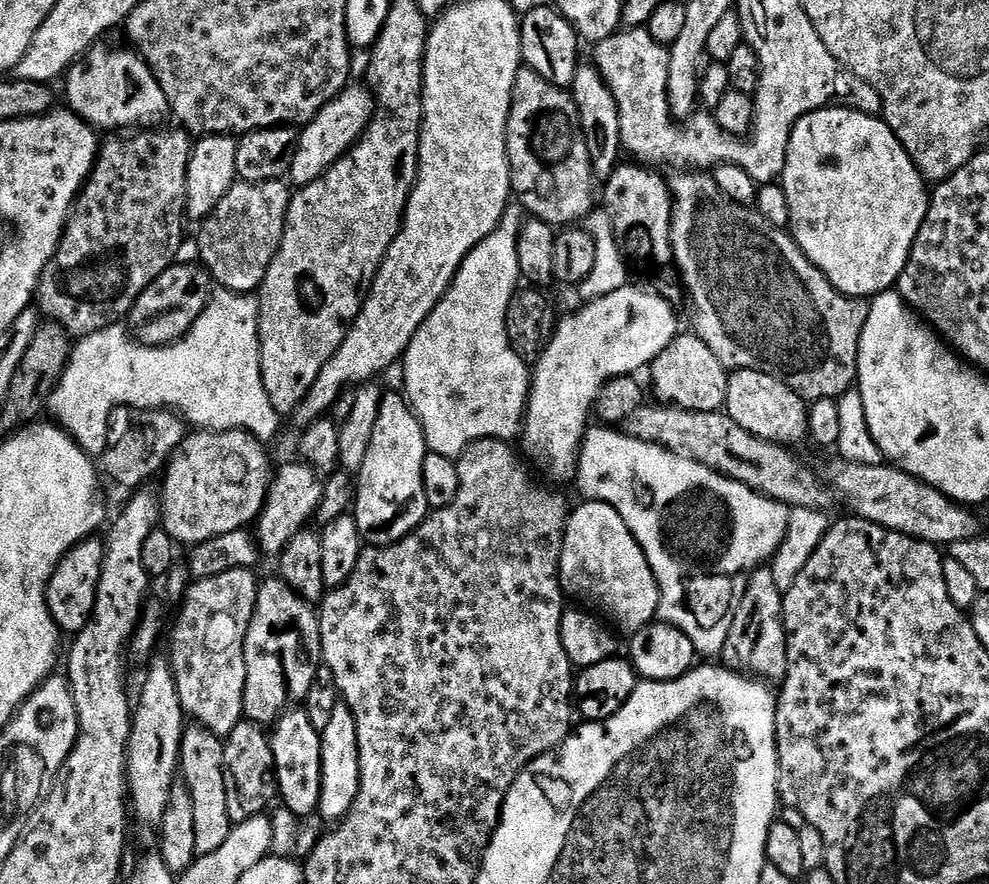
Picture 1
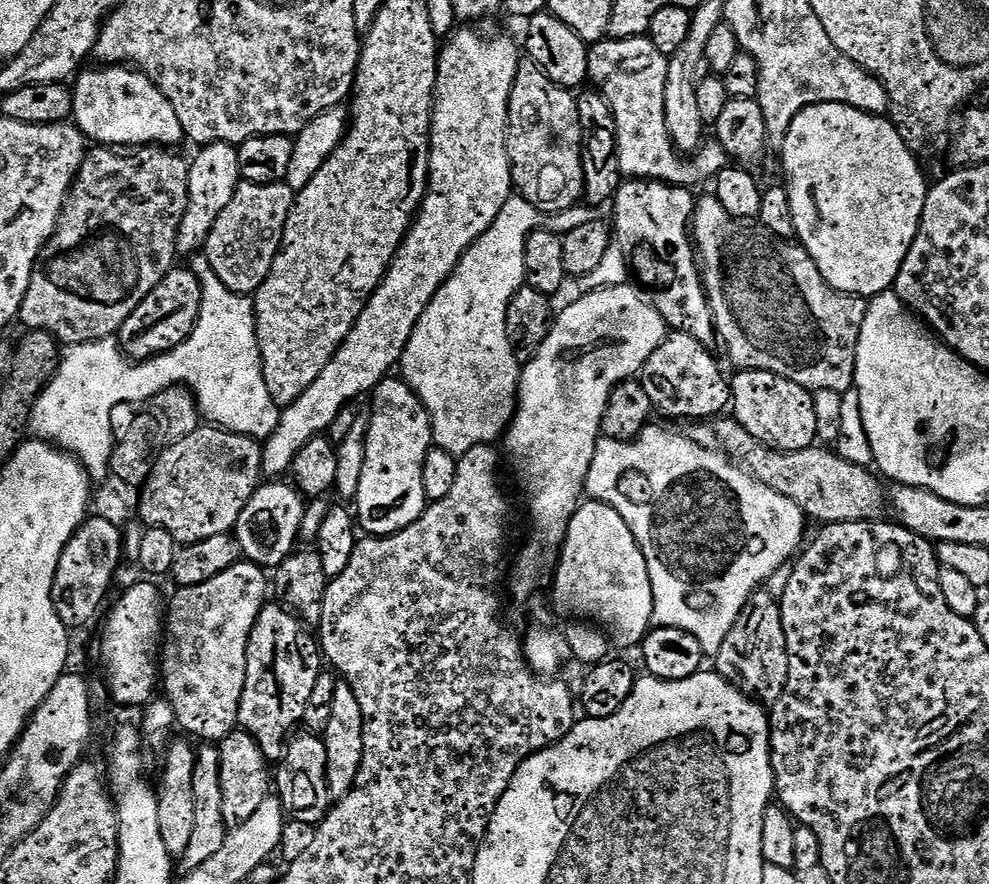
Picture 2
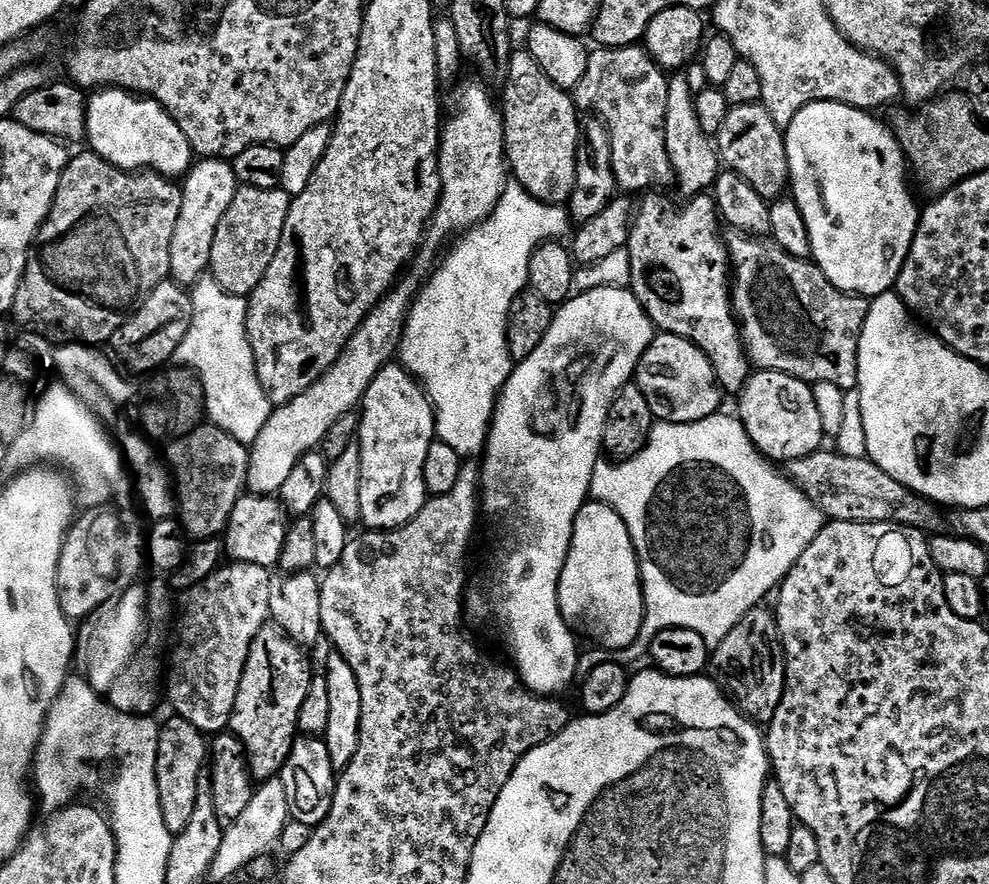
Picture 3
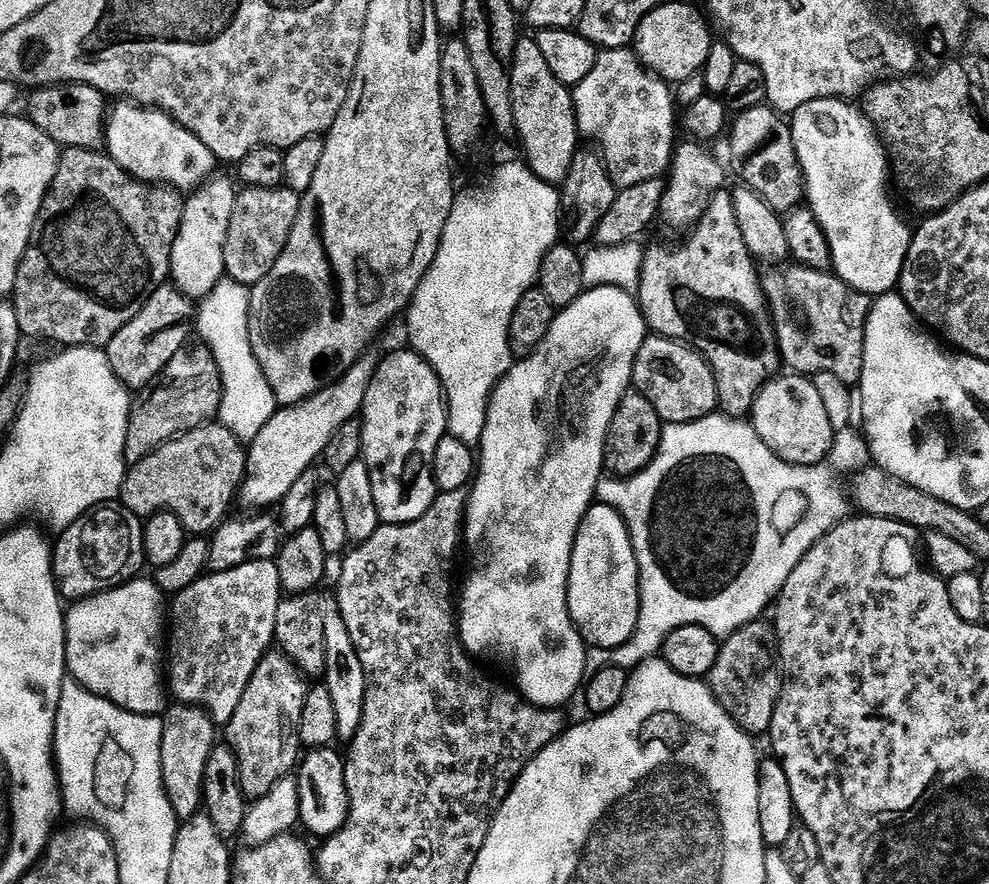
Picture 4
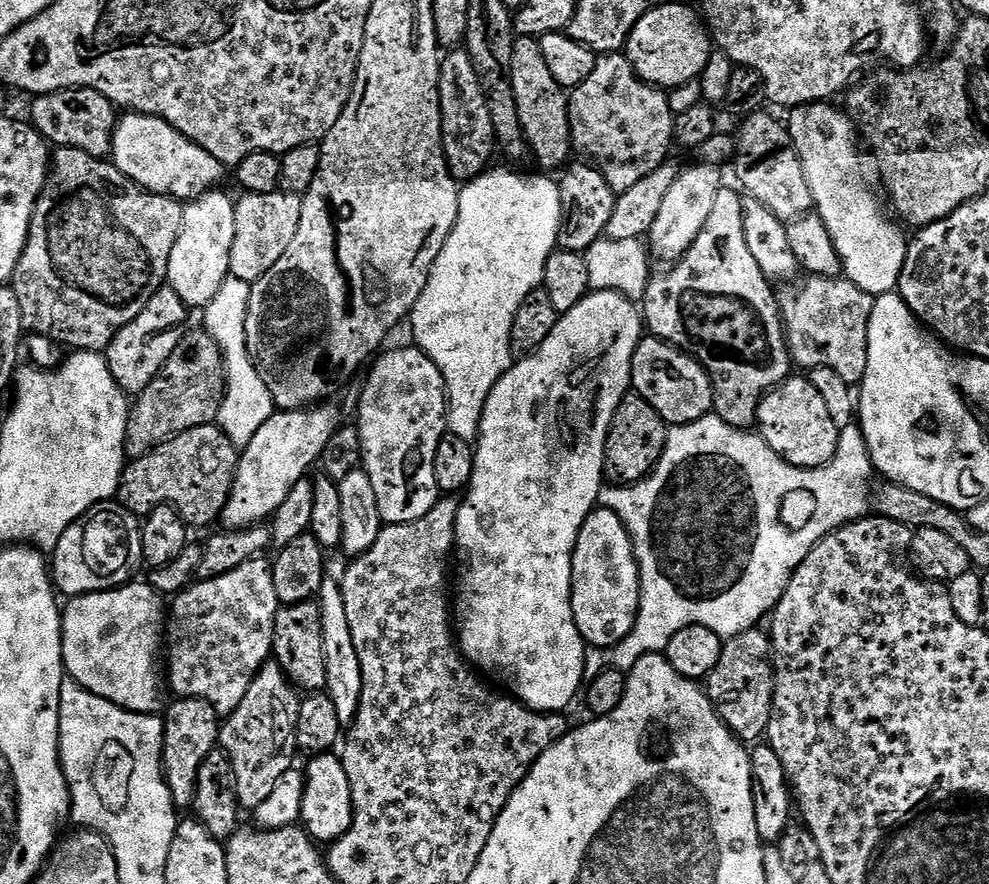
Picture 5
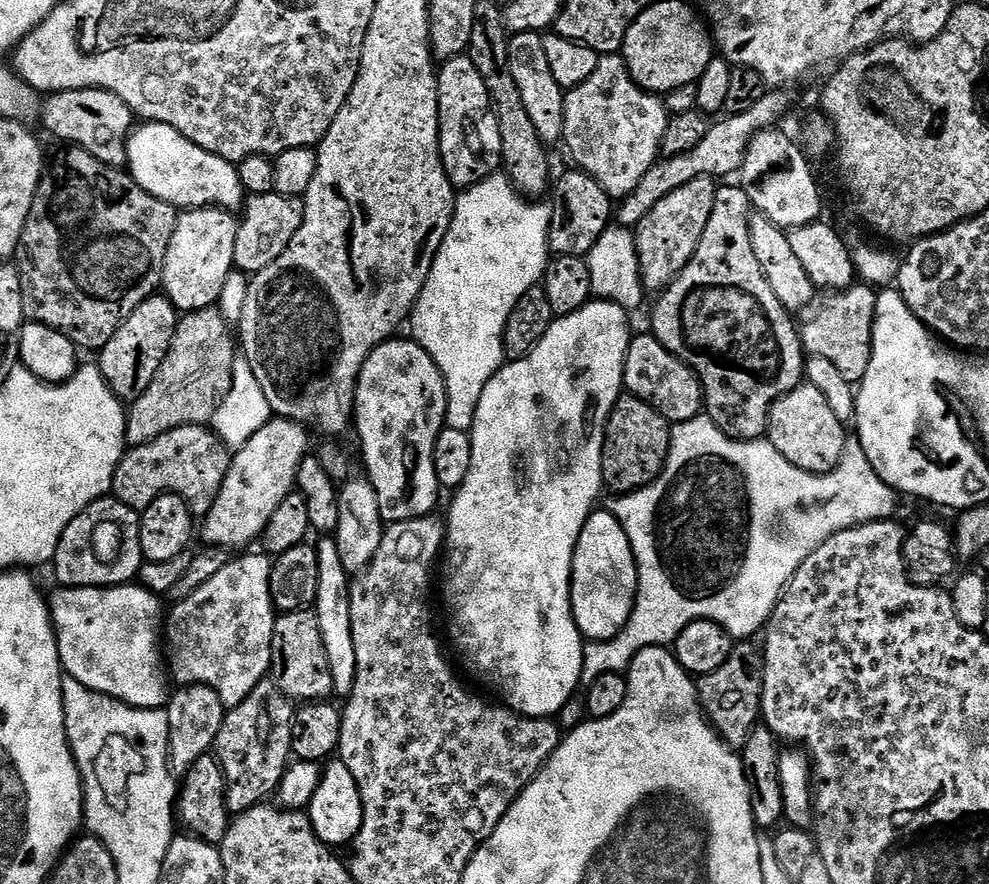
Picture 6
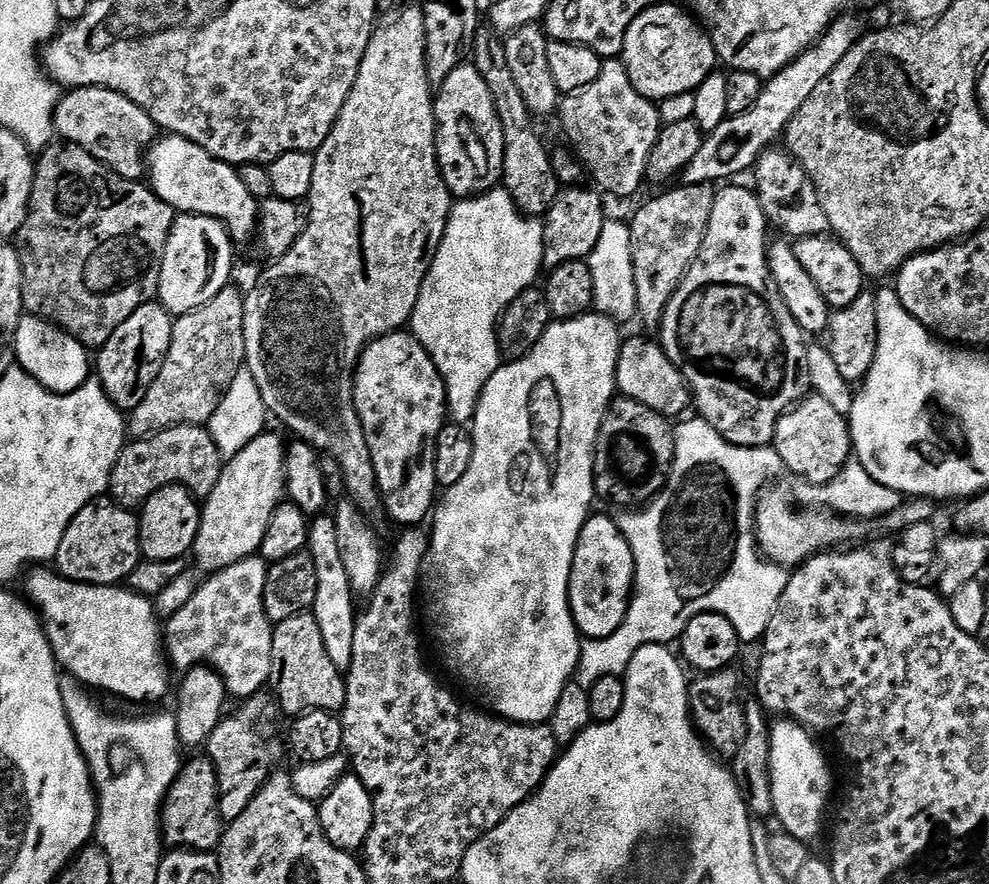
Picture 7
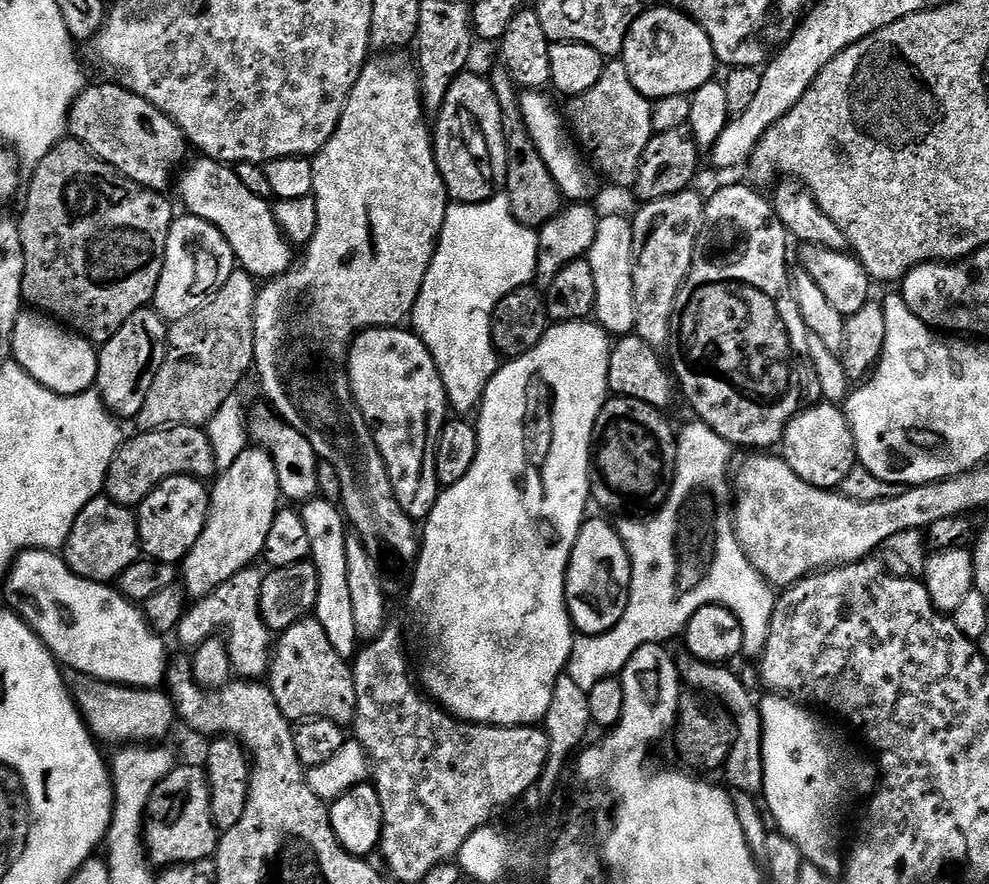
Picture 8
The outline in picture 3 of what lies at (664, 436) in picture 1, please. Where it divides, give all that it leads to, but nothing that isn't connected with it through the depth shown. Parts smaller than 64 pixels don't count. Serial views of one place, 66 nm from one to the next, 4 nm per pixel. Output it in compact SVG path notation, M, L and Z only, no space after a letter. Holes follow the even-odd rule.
M821 450L806 458L787 461L786 475L792 483L815 502L828 520L845 520L863 524L900 524L917 528L922 534L945 531L944 516L931 500L910 491L902 482L890 478L873 460L844 457L837 450Z

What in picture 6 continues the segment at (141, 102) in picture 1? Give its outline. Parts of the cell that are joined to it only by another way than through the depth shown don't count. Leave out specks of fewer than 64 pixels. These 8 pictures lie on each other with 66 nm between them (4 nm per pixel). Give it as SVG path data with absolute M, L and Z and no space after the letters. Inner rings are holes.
M144 122L128 137L127 171L134 182L177 210L222 208L240 210L245 207L246 193L238 178L236 165L218 158L202 146L190 142L174 126Z

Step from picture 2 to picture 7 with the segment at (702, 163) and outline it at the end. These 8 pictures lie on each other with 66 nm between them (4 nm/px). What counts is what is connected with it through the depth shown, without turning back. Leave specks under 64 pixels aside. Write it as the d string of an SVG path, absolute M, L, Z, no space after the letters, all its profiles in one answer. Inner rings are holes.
M620 58L604 60L602 70L590 86L582 86L582 90L567 93L561 99L558 109L560 128L568 139L574 155L580 159L580 164L592 175L592 180L601 193L609 192L612 196L632 196L640 187L645 187L648 175L648 159L650 150L654 150L654 142L658 142L662 123L660 109L653 101L638 94L627 76L626 66Z

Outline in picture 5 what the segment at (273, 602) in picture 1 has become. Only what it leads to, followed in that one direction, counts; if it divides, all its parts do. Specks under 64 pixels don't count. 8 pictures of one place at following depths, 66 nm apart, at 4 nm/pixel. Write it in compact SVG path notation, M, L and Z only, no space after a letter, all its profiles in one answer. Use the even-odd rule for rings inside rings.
M269 662L260 667L260 672L250 682L250 690L246 690L246 698L238 702L238 710L234 710L220 725L219 747L230 758L230 766L234 770L234 786L236 797L241 809L255 810L270 798L274 786L288 772L293 771L292 764L298 757L296 746L296 727L298 726L298 710L300 709L301 697L286 673L280 669L279 664Z

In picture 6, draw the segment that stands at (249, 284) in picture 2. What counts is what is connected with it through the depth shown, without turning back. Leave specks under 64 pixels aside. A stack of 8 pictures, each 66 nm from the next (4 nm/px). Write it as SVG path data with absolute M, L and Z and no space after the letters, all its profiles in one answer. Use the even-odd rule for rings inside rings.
M271 192L249 197L245 201L242 215L236 231L234 266L245 275L253 276L285 252L294 234L304 224L305 208L299 197Z

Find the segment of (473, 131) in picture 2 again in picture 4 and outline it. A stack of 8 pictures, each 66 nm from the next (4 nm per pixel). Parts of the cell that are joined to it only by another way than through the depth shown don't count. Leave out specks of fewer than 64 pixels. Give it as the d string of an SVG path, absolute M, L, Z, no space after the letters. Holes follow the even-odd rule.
M360 355L347 372L325 383L310 398L277 407L270 422L266 422L266 426L262 426L262 430L258 430L256 437L247 445L248 465L244 467L242 496L250 503L257 504L260 510L271 509L268 508L271 504L272 507L279 505L280 499L294 486L294 482L308 472L313 467L312 463L327 450L336 431L360 416L360 407L364 404L366 390L370 390L370 378L374 378L377 363L377 357Z

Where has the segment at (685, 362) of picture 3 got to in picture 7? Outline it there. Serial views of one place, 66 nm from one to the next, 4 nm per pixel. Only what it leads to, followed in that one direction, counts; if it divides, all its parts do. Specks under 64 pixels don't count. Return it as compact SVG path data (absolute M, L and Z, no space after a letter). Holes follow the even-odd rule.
M632 336L629 340L627 337L621 343L616 363L616 390L623 399L642 402L642 406L650 406L650 410L669 418L683 417L683 412L692 404L692 393L678 366L670 362L655 339L647 340L644 336Z

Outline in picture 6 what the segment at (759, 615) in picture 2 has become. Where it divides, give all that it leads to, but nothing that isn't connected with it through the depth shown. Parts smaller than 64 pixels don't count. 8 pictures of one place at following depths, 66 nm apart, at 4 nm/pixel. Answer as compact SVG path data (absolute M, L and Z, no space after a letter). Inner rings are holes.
M740 642L718 670L699 677L696 684L696 695L700 697L700 707L704 709L709 724L734 750L743 750L750 734L758 727L763 681L764 657L761 649L757 645L755 648L752 642Z

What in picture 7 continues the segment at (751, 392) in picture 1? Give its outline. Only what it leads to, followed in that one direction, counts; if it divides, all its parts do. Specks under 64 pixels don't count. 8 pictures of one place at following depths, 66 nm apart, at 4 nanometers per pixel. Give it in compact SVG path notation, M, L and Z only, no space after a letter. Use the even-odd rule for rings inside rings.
M809 394L800 401L799 404L792 405L780 420L776 423L774 430L774 438L771 447L775 448L781 465L785 469L788 468L796 476L801 476L808 486L819 486L828 484L834 478L838 478L838 474L847 466L850 457L853 455L852 447L852 429L846 419L846 416L834 410L829 402L817 394Z

